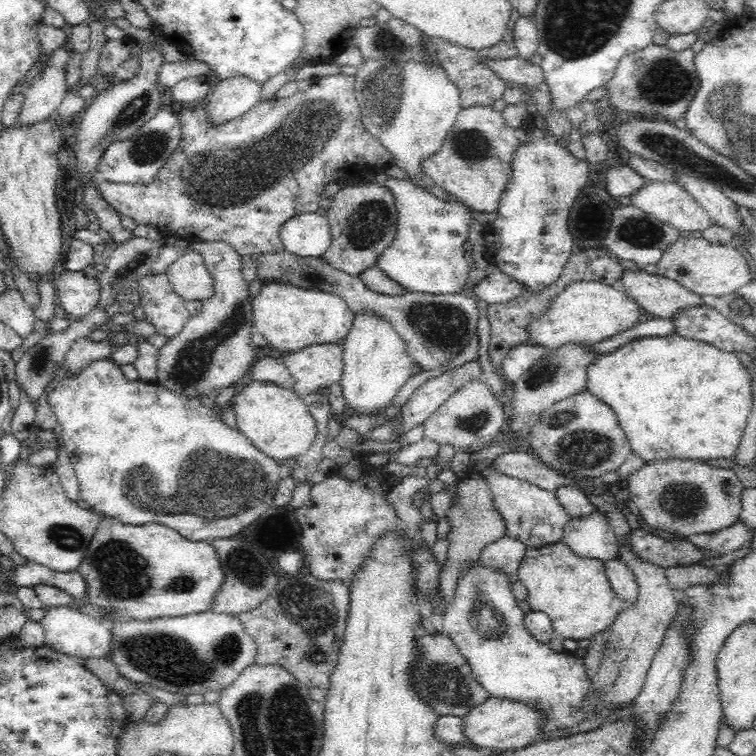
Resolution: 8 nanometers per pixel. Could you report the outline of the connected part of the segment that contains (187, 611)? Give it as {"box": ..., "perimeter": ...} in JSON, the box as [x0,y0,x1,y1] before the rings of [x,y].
{"box":[77,516,224,622],"perimeter":[[[101,516],[101,522],[90,542],[84,560],[77,571],[87,584],[87,603],[116,612],[115,622],[136,619],[148,621],[158,618],[176,618],[204,613],[224,580],[223,568],[216,550],[206,542],[190,542],[168,526],[147,523],[143,526],[126,525],[114,518]]]}

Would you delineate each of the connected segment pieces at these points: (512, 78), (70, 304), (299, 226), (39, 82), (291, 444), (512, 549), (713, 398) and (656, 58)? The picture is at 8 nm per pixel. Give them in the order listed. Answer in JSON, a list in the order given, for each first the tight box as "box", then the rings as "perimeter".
[{"box":[481,56,544,89],"perimeter":[[[518,56],[501,60],[486,57],[481,62],[496,77],[506,83],[531,86],[531,88],[543,89],[544,87],[544,74],[541,66],[534,66]]]},{"box":[56,270,100,320],"perimeter":[[[64,270],[56,282],[56,298],[72,320],[81,319],[96,308],[100,300],[98,286],[96,279],[86,277],[82,271]]]},{"box":[280,212,333,257],"perimeter":[[[307,212],[288,219],[280,226],[284,248],[300,257],[320,257],[326,253],[333,240],[326,215]]]},{"box":[16,47,68,125],"perimeter":[[[61,47],[51,54],[50,62],[42,76],[32,75],[24,87],[25,101],[16,125],[45,121],[60,106],[66,93],[66,64],[68,47]]]},{"box":[230,380,316,461],"perimeter":[[[248,380],[230,400],[238,430],[254,448],[275,461],[295,459],[306,454],[316,436],[316,422],[304,403],[304,398],[292,389],[274,383]]]},{"box":[480,538,527,578],"perimeter":[[[500,538],[489,543],[480,555],[480,565],[500,570],[506,577],[516,578],[517,570],[527,552],[524,544],[512,538]]]},{"box":[584,332,753,463],"perimeter":[[[674,332],[664,337],[639,337],[617,348],[616,352],[596,358],[586,368],[584,388],[616,413],[616,423],[624,431],[631,449],[646,463],[668,457],[700,461],[731,457],[738,450],[753,405],[750,374],[736,354]]]},{"box":[607,44,699,120],"perimeter":[[[650,44],[638,52],[627,54],[618,64],[616,76],[607,82],[607,94],[614,110],[644,118],[678,120],[692,102],[699,79],[694,67],[695,51],[686,49],[673,51],[665,46]]]}]

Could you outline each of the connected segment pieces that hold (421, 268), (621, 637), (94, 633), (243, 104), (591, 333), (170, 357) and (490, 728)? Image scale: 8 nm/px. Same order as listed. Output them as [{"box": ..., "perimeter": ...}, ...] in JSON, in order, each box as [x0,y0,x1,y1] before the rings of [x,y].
[{"box":[376,178,472,294],"perimeter":[[[389,178],[385,186],[393,192],[398,211],[397,236],[390,246],[380,253],[376,264],[399,286],[424,294],[460,293],[469,278],[469,263],[464,257],[462,243],[468,238],[468,226],[472,215],[461,203],[448,203],[438,199],[422,187],[407,179]]]},{"box":[581,544,677,716],"perimeter":[[[626,544],[626,548],[619,546],[617,557],[629,566],[635,576],[637,598],[633,605],[626,606],[618,614],[616,622],[608,630],[592,635],[590,646],[581,652],[585,657],[584,664],[592,686],[600,690],[606,702],[603,712],[598,712],[598,716],[622,708],[640,694],[652,660],[662,645],[664,634],[667,634],[677,614],[677,594],[668,585],[665,567],[645,562],[639,556],[635,558],[635,554],[629,550],[629,544]]]},{"box":[41,606,111,658],"perimeter":[[[43,606],[44,617],[41,619],[42,627],[45,630],[45,645],[58,652],[69,654],[70,656],[80,656],[83,658],[106,658],[110,650],[110,629],[111,624],[98,621],[82,612],[79,608],[68,606]]]},{"box":[203,75,262,125],"perimeter":[[[246,75],[222,80],[203,102],[203,111],[216,125],[238,118],[261,100],[262,85]]]},{"box":[527,282,639,348],"perimeter":[[[576,282],[564,289],[549,304],[547,311],[527,326],[531,343],[545,348],[558,348],[574,343],[589,345],[612,338],[638,324],[639,304],[624,291],[600,282]]]},{"box":[156,241,255,396],"perimeter":[[[223,241],[189,242],[187,250],[196,251],[203,258],[209,275],[213,278],[214,292],[212,296],[203,301],[202,310],[198,315],[191,316],[182,330],[158,351],[158,370],[156,382],[165,386],[168,390],[181,394],[181,396],[198,396],[208,394],[220,386],[230,386],[236,380],[240,380],[246,372],[249,372],[255,362],[255,346],[251,344],[253,326],[253,298],[249,293],[249,284],[243,277],[242,255],[237,254],[232,245]]]},{"box":[460,697,540,751],"perimeter":[[[488,697],[486,701],[468,710],[460,718],[460,727],[464,741],[468,740],[473,748],[477,750],[491,749],[494,751],[504,751],[508,749],[520,749],[539,737],[540,713],[525,703],[508,699]]]}]

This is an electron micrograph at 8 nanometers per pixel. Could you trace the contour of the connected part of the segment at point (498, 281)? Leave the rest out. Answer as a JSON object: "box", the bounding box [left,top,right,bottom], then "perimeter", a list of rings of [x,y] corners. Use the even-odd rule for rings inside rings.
{"box":[470,270,522,304],"perimeter":[[[491,270],[484,280],[478,285],[470,288],[470,291],[486,304],[500,304],[516,298],[522,292],[522,286],[513,282],[508,275],[502,271]]]}

